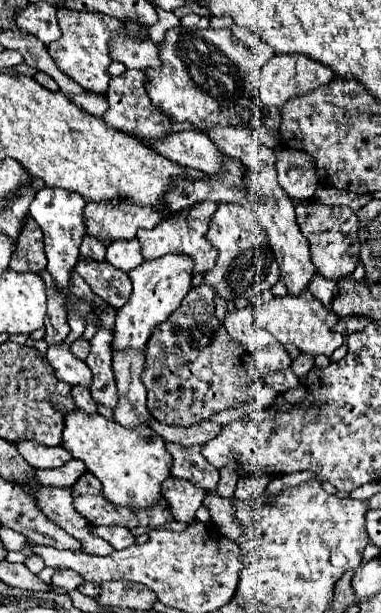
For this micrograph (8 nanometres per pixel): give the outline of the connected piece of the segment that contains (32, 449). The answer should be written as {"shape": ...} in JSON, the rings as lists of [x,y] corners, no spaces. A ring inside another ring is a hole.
{"shape":[[[28,440],[20,442],[16,446],[18,446],[20,456],[36,470],[38,468],[60,468],[72,458],[72,454],[62,446],[48,448],[48,446],[40,446],[36,442],[28,442]]]}

